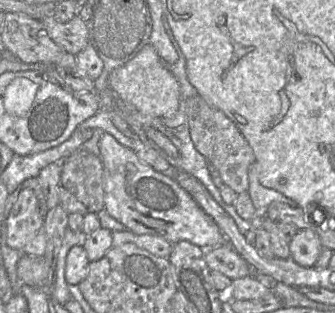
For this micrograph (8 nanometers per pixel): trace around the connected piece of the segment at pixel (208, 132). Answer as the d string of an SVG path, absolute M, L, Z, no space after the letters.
M199 94L187 99L186 114L195 148L218 171L222 183L237 194L248 191L248 172L255 161L255 156L253 149L237 126L222 111L210 105Z

